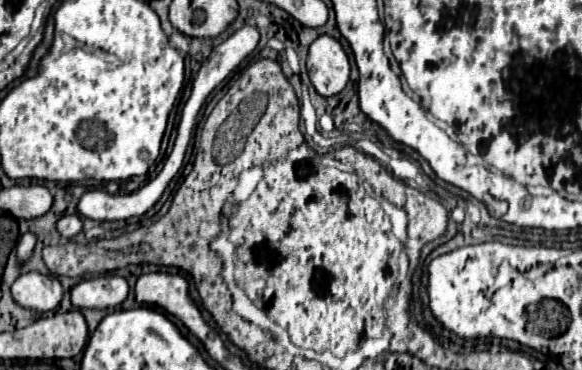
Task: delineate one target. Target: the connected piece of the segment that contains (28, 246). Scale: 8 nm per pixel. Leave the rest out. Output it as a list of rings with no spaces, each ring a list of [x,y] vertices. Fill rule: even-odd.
[[[25,234],[17,244],[17,260],[23,262],[23,258],[27,258],[33,252],[33,246],[35,246],[35,236],[33,234]]]

